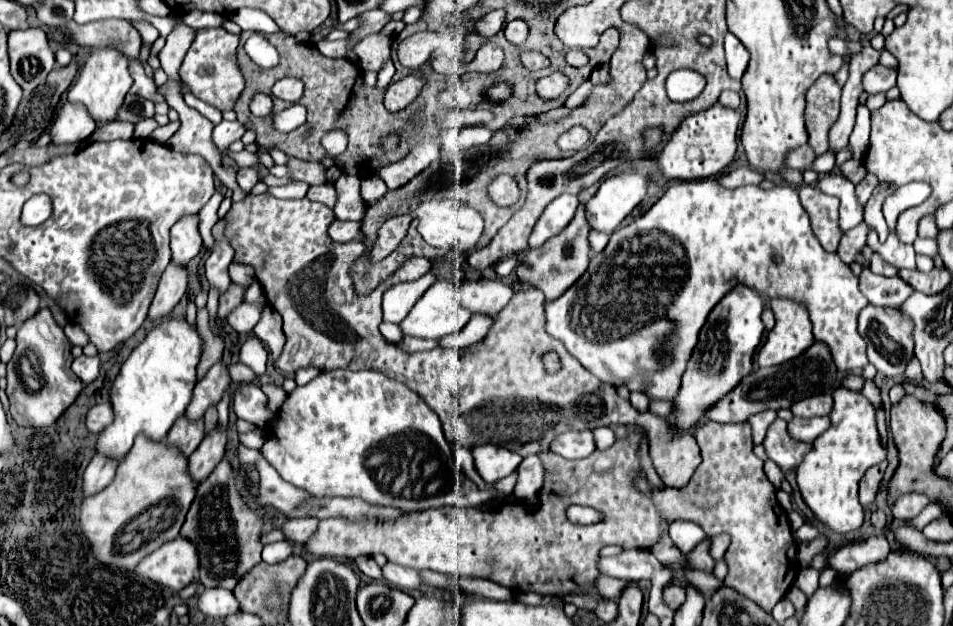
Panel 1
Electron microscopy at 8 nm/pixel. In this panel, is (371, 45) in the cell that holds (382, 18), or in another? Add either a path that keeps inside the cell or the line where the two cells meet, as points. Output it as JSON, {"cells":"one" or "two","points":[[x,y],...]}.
{"cells":"two","points":[[357,63],[357,56],[353,51],[354,46],[360,40],[366,38],[366,36],[381,32]]}

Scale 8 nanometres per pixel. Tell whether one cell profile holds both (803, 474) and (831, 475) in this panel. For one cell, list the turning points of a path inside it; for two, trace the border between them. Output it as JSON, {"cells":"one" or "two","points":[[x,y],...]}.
{"cells":"one","points":[[817,474]]}

